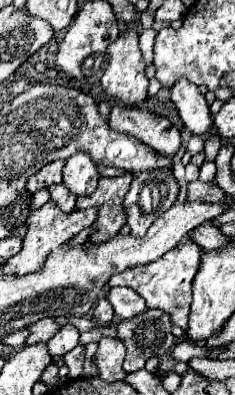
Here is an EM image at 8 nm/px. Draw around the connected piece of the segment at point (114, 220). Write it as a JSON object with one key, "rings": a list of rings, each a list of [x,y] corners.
{"rings":[[[132,174],[118,178],[100,178],[98,190],[92,196],[82,196],[76,200],[76,208],[100,208],[94,222],[94,232],[90,234],[86,244],[108,242],[126,224],[122,200],[130,188],[130,182]]]}

